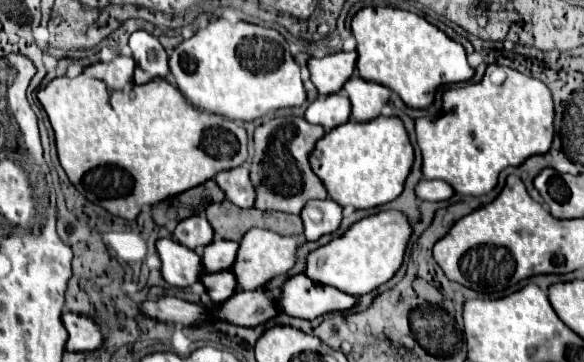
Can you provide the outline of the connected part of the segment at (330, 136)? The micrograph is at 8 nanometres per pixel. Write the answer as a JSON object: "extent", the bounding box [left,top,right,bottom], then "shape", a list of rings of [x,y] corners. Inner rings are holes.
{"extent":[310,116,414,208],"shape":[[[378,116],[370,122],[346,122],[326,132],[310,152],[310,166],[326,186],[328,198],[340,206],[376,208],[392,202],[404,188],[404,180],[414,160],[414,148],[408,140],[402,120]]]}

